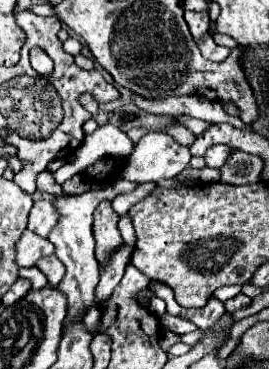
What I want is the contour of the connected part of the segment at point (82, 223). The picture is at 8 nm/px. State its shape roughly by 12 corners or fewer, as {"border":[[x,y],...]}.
{"border":[[103,190],[53,198],[59,222],[47,238],[67,268],[59,284],[69,324],[93,306],[99,282],[91,230],[99,202],[131,192]]}

